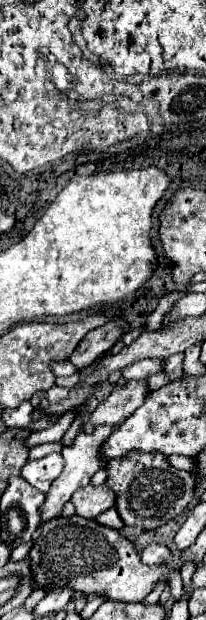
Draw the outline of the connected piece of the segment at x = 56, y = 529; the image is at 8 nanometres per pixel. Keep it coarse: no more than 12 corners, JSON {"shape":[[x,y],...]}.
{"shape":[[55,518],[29,552],[35,588],[175,600],[179,568],[147,566],[95,520]]}

